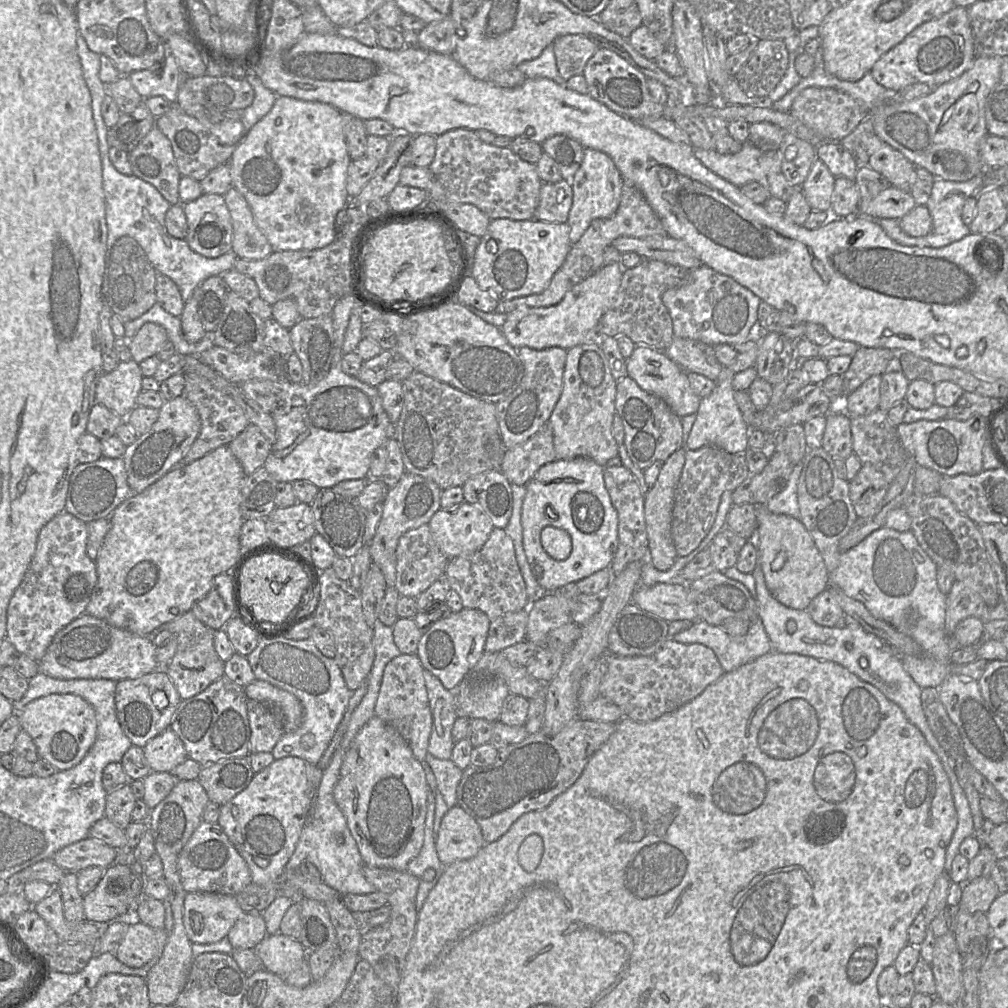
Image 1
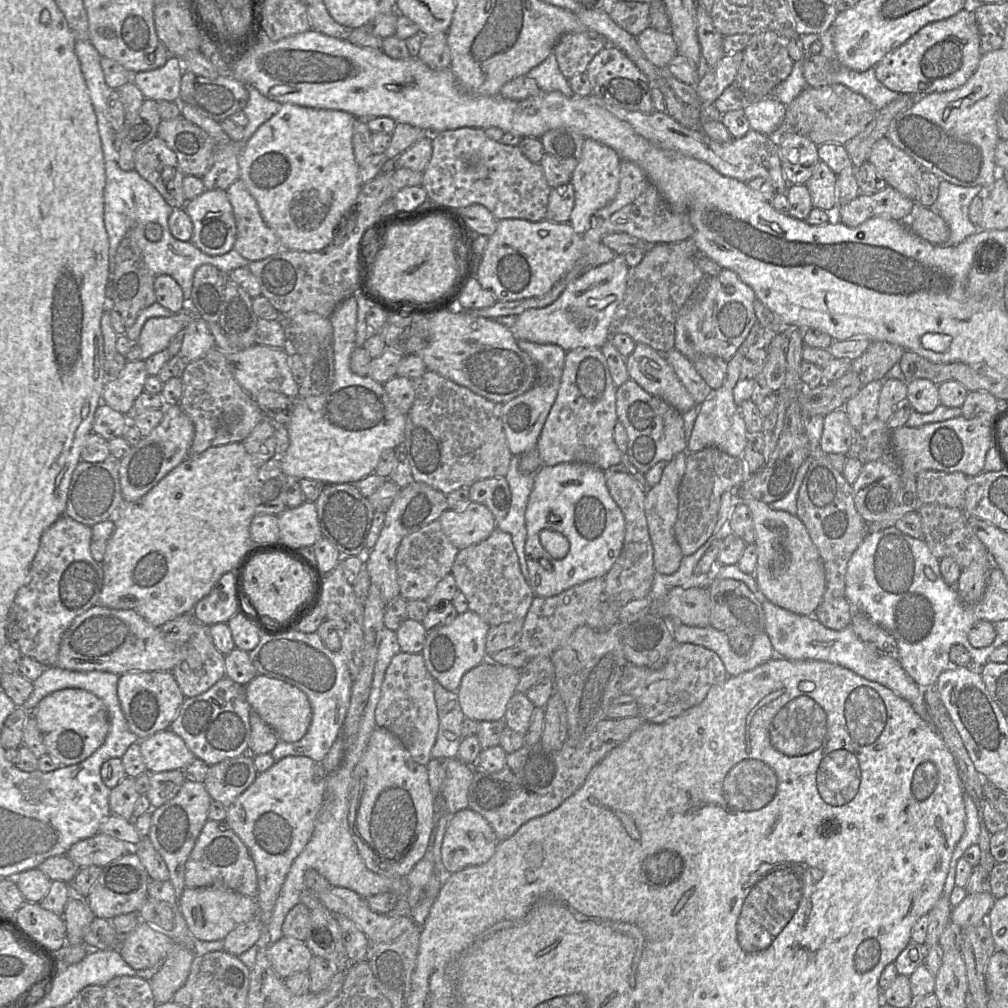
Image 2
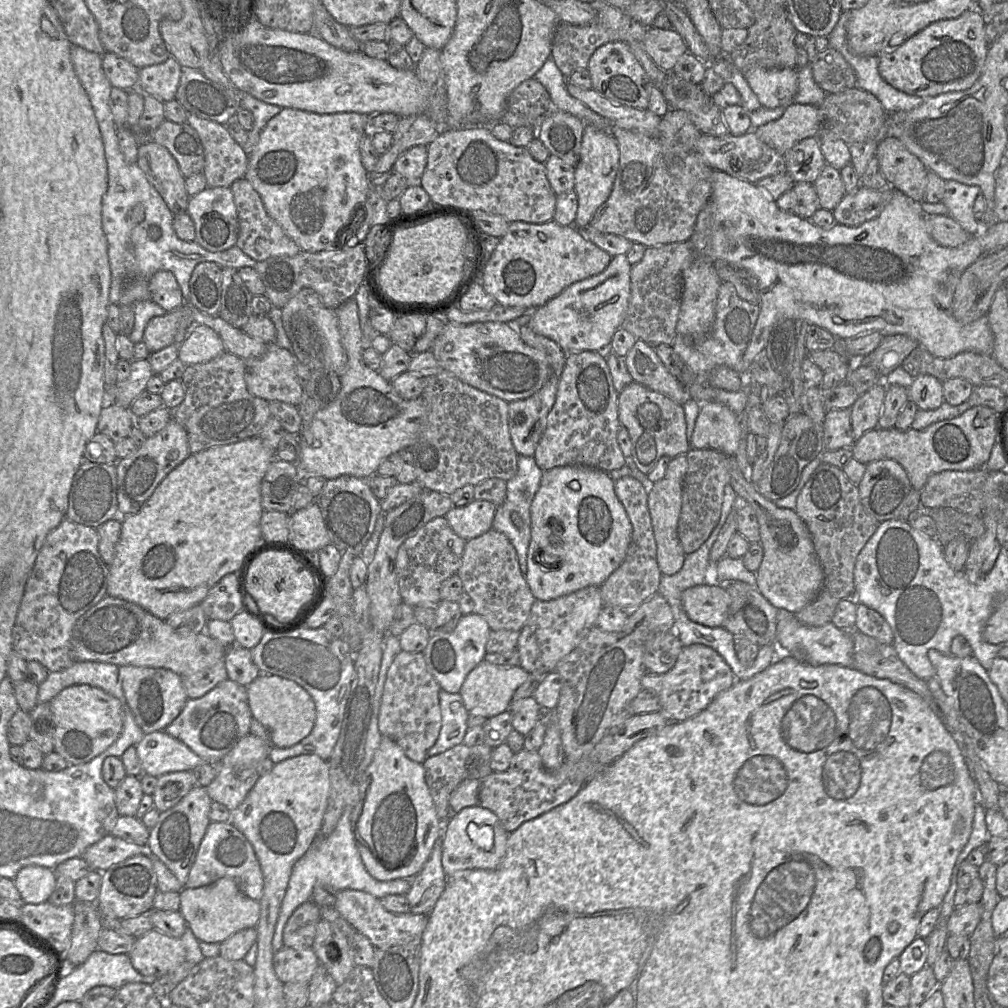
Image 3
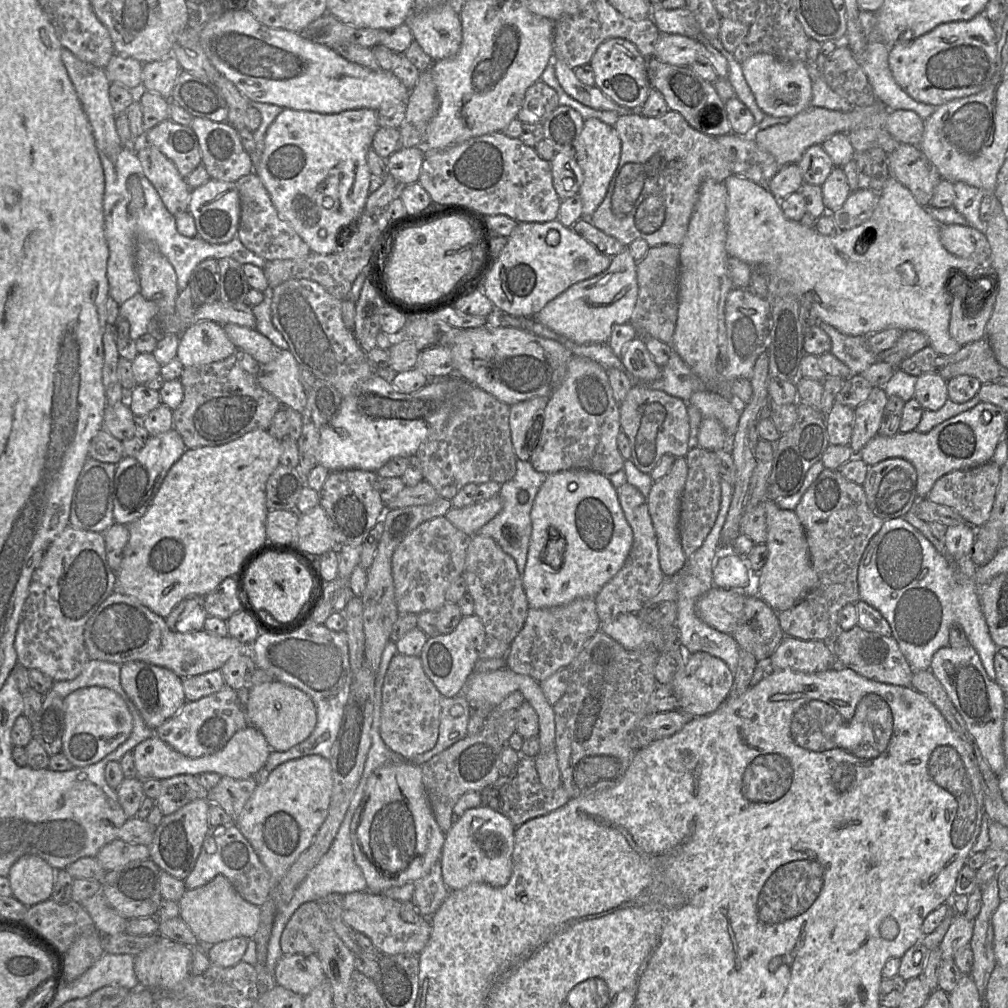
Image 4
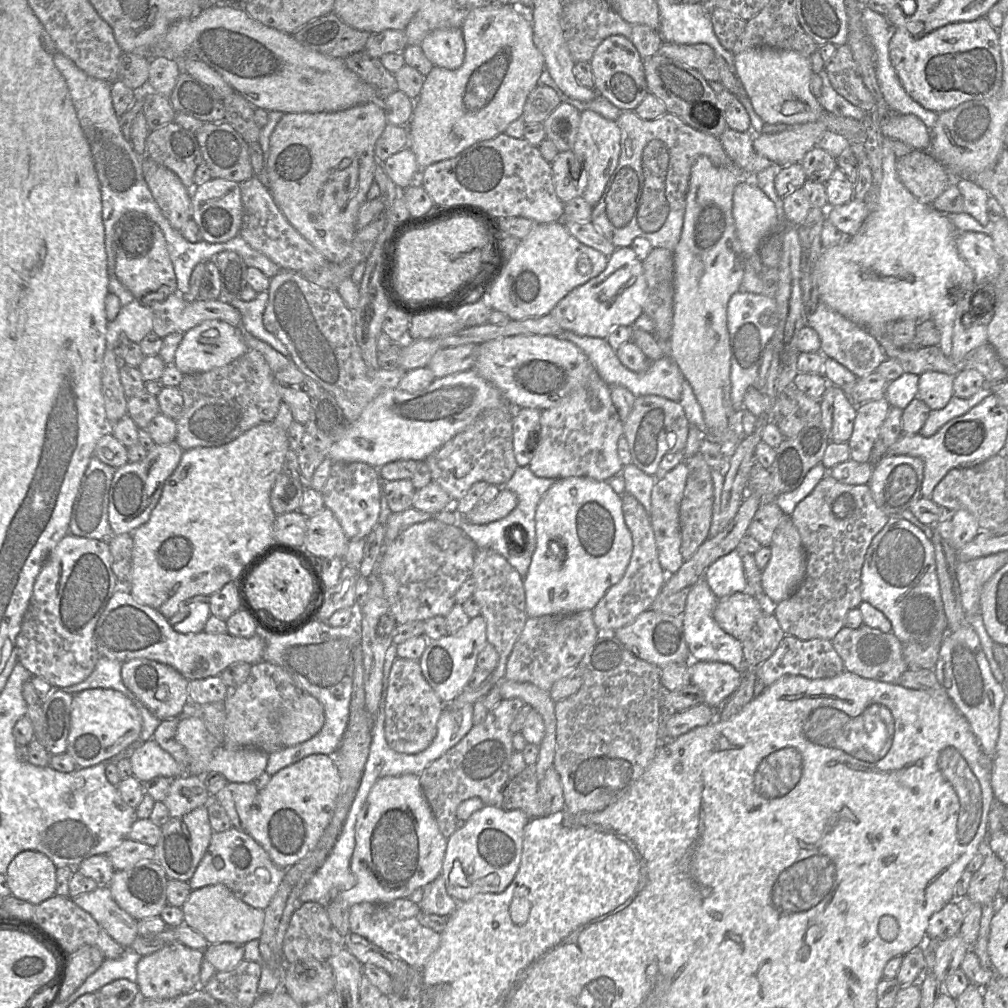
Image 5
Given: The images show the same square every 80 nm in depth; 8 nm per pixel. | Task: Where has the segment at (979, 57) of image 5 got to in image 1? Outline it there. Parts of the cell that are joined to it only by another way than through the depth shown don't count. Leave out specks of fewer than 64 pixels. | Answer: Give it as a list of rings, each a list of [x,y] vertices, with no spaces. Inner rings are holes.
[[[954,7],[941,17],[916,27],[875,62],[871,74],[877,83],[894,92],[916,83],[938,87],[961,76],[972,66],[975,59],[967,8]]]

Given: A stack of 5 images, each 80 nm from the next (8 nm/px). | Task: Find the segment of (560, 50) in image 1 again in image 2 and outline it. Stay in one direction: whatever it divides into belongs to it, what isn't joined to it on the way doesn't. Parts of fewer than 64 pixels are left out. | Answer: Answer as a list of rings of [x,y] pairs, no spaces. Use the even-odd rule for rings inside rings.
[[[593,32],[566,33],[556,42],[553,51],[560,72],[567,79],[586,72],[592,58],[607,42]]]

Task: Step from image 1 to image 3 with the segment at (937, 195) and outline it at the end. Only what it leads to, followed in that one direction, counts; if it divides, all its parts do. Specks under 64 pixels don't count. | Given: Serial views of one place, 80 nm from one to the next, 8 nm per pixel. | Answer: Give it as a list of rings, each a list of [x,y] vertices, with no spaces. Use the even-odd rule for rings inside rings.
[[[946,180],[942,201],[937,204],[921,202],[921,209],[926,215],[949,215],[971,236],[983,229],[983,222],[977,221],[973,206],[981,194],[978,186],[969,186],[953,180]]]

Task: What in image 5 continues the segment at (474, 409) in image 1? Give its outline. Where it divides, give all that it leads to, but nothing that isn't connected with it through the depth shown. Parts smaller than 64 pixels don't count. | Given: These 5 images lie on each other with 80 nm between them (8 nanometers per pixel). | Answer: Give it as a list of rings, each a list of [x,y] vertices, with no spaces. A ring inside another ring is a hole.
[[[509,410],[486,411],[425,459],[432,481],[439,484],[454,501],[464,497],[477,482],[487,482],[499,487],[505,485],[518,467],[513,450],[512,420],[513,413]]]

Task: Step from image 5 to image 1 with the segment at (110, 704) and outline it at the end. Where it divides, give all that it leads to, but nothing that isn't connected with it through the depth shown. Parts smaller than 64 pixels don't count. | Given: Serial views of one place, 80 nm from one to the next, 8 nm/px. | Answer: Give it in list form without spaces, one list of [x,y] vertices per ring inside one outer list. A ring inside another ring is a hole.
[[[50,694],[28,703],[17,712],[22,730],[33,740],[39,758],[48,761],[57,771],[79,764],[97,736],[97,719],[93,707],[74,694]]]

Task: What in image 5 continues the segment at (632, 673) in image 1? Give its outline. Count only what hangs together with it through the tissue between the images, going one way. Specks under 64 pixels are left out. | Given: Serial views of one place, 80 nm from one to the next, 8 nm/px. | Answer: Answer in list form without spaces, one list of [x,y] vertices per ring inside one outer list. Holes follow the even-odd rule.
[[[691,661],[691,684],[703,695],[703,704],[719,709],[741,682],[742,672],[722,662]]]

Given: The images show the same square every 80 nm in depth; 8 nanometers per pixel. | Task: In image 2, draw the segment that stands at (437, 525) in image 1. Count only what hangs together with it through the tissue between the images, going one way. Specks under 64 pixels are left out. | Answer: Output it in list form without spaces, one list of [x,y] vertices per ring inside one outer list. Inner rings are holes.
[[[468,502],[461,510],[447,509],[438,520],[459,550],[482,542],[496,529],[496,520],[490,510],[477,502]]]

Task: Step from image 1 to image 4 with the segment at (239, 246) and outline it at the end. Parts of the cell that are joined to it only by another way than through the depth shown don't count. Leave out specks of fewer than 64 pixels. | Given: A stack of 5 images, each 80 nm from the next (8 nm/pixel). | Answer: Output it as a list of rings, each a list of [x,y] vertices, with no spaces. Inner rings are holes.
[[[256,173],[241,177],[235,184],[241,206],[237,237],[247,249],[266,261],[299,259],[312,252],[308,244],[279,215],[266,187]]]

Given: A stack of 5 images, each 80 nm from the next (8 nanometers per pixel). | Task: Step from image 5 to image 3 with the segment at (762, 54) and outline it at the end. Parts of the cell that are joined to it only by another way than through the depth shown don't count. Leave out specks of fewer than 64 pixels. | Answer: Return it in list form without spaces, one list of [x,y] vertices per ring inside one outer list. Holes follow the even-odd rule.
[[[754,68],[743,74],[762,107],[788,107],[798,89],[797,68]]]

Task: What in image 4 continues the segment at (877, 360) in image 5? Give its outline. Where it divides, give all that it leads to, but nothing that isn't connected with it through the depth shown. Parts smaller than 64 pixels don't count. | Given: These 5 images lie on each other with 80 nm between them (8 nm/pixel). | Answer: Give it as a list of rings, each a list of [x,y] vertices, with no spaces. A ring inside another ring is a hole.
[[[817,321],[816,325],[830,337],[830,352],[843,362],[852,374],[862,374],[878,360],[878,355],[866,347],[865,337],[845,335],[822,321]]]

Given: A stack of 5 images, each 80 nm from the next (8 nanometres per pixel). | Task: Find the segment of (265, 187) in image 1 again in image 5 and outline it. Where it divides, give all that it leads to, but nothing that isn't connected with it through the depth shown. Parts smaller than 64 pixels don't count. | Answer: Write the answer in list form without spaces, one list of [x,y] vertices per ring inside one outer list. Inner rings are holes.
[[[372,101],[337,112],[285,113],[270,137],[267,188],[290,224],[330,262],[341,263],[351,253],[358,212],[379,162],[375,145],[387,125],[382,104]]]

